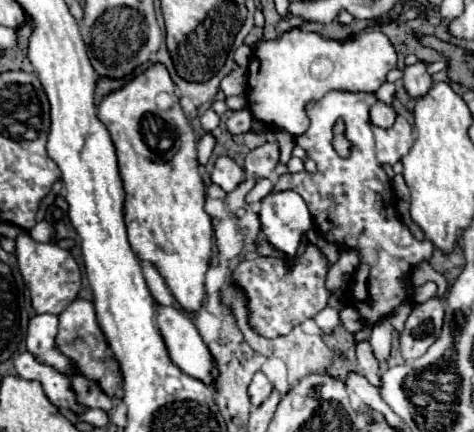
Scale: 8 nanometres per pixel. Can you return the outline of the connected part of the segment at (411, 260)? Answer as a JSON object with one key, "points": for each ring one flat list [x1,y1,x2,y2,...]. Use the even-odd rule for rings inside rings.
{"points":[[330,91,326,93,326,97,322,97,322,101,312,101,310,105,306,105,306,115,308,117,322,117,322,119,312,119,310,127,306,133,302,133,302,137,296,137,296,145,300,145,302,149,306,149,308,157,316,161,316,173,308,173,302,171,297,174,286,173,280,177,275,191,293,190,302,195,302,199,306,201,312,219,316,223,316,227,324,233,324,237,332,243,338,243,340,247,346,249,356,249,362,253,362,261,354,273,354,287,352,287,352,307,358,309,362,321,366,323,376,323,380,319,384,319,394,307,398,307,400,303,408,301,410,297,410,279,400,281,402,277,410,275,412,269,424,261,430,259,432,255,432,243,428,239,418,241,412,237,412,233,408,231,408,227,400,221,398,211,396,211,396,201,392,197,390,191,390,183,384,171,384,165,392,165,392,157,382,157,376,155,376,137,374,137,374,129,372,129,372,121,370,121,370,107,376,103,376,93,342,93,342,91],[336,119,344,119,346,121,346,137,352,141,354,151,348,159,342,159,336,155,334,147,332,147,332,123]]}

